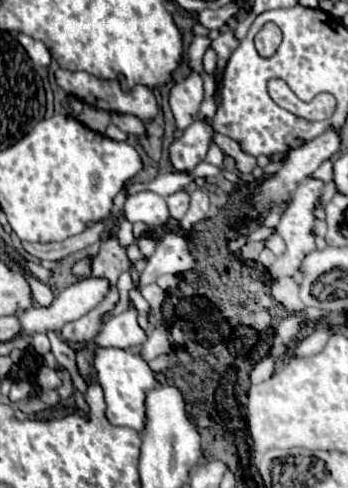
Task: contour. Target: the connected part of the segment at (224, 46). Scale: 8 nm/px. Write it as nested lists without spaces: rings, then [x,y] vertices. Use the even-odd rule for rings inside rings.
[[[223,26],[223,34],[221,34],[217,40],[213,40],[213,44],[211,44],[211,46],[215,48],[217,56],[219,56],[219,66],[217,66],[217,70],[227,64],[231,52],[237,48],[237,44],[239,44],[239,42],[233,38],[233,32],[231,32],[227,26]]]

